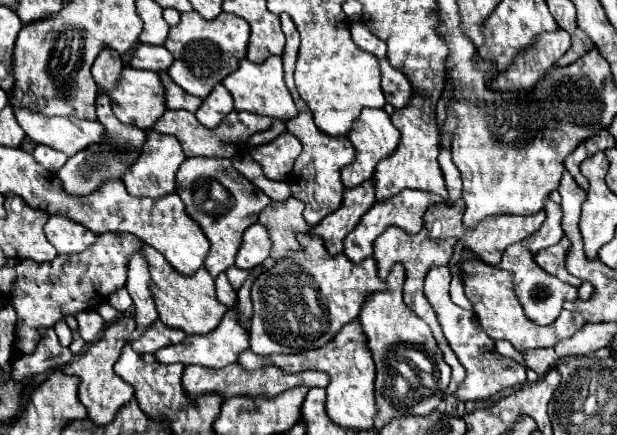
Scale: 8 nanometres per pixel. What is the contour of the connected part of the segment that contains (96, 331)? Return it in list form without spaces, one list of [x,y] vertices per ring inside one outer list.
[[[83,312],[81,316],[77,316],[77,322],[79,322],[81,336],[89,344],[93,344],[105,330],[105,320],[101,320],[101,316],[97,312]]]

